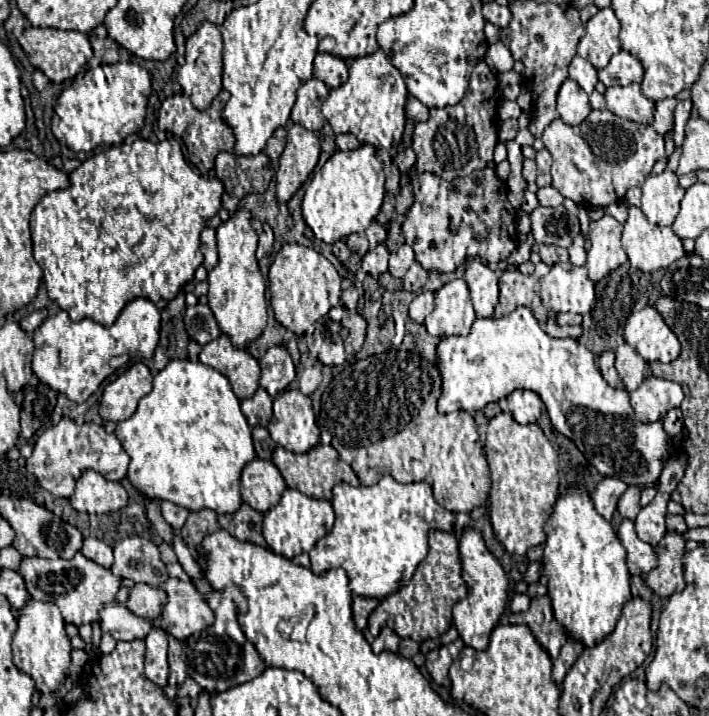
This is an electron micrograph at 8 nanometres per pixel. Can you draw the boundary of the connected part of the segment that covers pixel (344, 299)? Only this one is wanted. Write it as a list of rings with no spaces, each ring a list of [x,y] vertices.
[[[351,287],[343,290],[343,296],[341,296],[341,304],[347,306],[349,310],[355,310],[358,305],[360,294],[356,288]]]

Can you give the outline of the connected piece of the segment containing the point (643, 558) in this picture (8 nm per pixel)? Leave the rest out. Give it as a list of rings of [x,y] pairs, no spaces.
[[[623,520],[621,526],[619,526],[619,532],[617,532],[621,544],[625,546],[627,550],[627,568],[631,574],[647,574],[649,570],[655,568],[657,564],[657,554],[653,550],[651,544],[639,540],[637,532],[635,532],[635,526],[631,520]]]

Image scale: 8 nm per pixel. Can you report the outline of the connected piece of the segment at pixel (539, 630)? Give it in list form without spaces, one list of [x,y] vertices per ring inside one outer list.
[[[533,598],[531,600],[531,608],[527,612],[523,612],[523,614],[521,612],[519,614],[511,614],[509,622],[511,624],[525,622],[531,628],[531,632],[535,634],[535,638],[543,644],[547,654],[551,658],[555,658],[555,656],[559,656],[561,646],[567,642],[567,632],[555,620],[555,616],[553,616],[553,612],[549,608],[551,606],[549,606],[549,602],[545,598]]]

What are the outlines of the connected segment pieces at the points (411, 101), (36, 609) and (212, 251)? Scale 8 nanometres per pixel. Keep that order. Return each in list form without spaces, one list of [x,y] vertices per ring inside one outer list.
[[[409,96],[407,98],[407,108],[405,108],[407,116],[413,118],[415,122],[427,122],[429,120],[429,108],[425,104],[421,104],[417,98]]]
[[[29,598],[27,604],[19,610],[17,632],[13,634],[13,664],[35,680],[39,692],[57,692],[59,684],[67,678],[69,672],[69,654],[69,636],[65,632],[65,620],[59,608],[51,602]]]
[[[209,226],[201,232],[201,252],[205,256],[203,266],[211,270],[217,264],[217,244],[215,244],[215,230]]]

